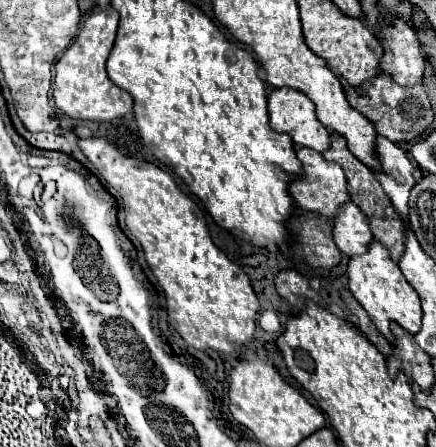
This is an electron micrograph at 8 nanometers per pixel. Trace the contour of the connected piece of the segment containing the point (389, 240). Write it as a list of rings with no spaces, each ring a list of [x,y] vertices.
[[[330,133],[330,147],[322,153],[322,157],[324,157],[326,161],[338,163],[338,165],[344,169],[346,179],[348,179],[348,193],[350,193],[352,203],[356,203],[356,205],[360,207],[360,211],[366,215],[366,219],[368,219],[368,223],[370,223],[370,229],[372,229],[374,237],[386,245],[386,249],[390,251],[390,257],[398,263],[398,259],[400,259],[400,255],[402,255],[402,251],[404,251],[402,219],[400,219],[398,213],[394,211],[390,199],[386,197],[386,193],[384,193],[382,187],[380,187],[380,183],[372,177],[370,169],[368,169],[360,159],[356,159],[356,157],[348,151],[346,141],[344,141],[338,133]]]

